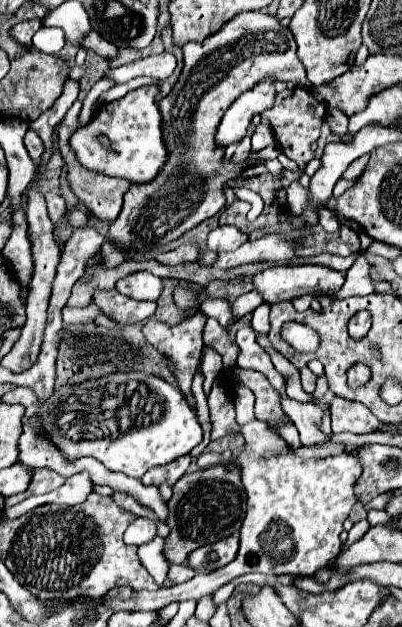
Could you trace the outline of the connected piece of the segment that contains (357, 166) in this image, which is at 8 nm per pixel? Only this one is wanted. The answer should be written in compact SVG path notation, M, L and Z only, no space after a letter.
M362 155L362 157L358 157L346 171L344 171L344 175L342 175L342 179L348 179L348 181L356 181L358 177L360 177L360 173L364 171L364 167L366 167L366 163L368 163L368 159L370 159L370 155Z

